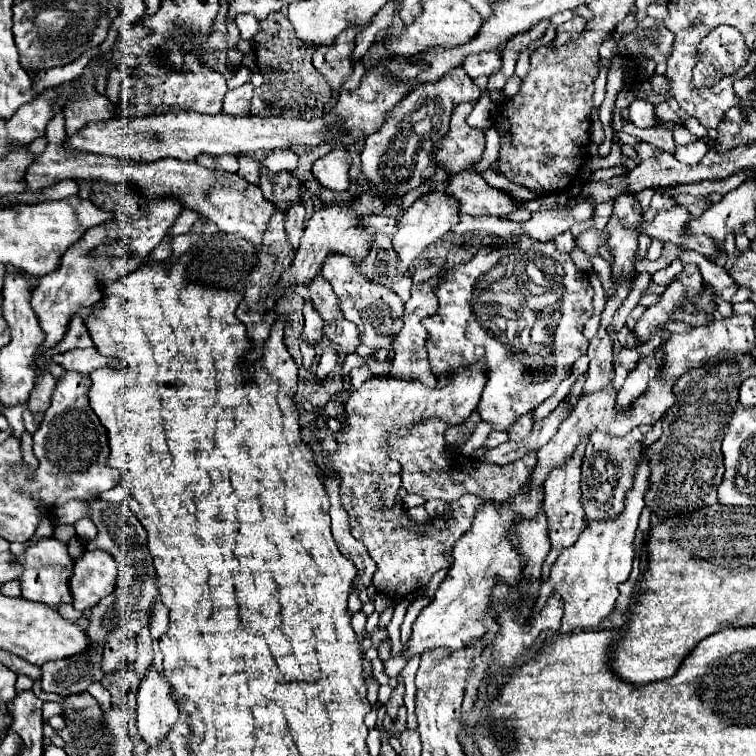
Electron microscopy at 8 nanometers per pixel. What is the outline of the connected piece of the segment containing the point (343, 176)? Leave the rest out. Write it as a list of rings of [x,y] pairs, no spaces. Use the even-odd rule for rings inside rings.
[[[334,148],[326,156],[318,158],[312,166],[312,174],[320,186],[330,190],[348,190],[350,152],[346,148]]]

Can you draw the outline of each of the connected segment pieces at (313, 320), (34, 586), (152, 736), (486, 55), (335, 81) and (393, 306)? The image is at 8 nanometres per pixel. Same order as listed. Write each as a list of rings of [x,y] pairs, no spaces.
[[[306,300],[304,304],[304,332],[302,332],[302,340],[310,342],[310,344],[316,344],[320,342],[322,338],[322,326],[324,326],[324,320],[320,316],[320,312],[314,308],[314,304],[310,300]]]
[[[42,538],[36,544],[30,544],[28,550],[16,558],[22,566],[24,566],[24,574],[18,578],[20,588],[22,588],[22,596],[26,600],[34,600],[34,602],[42,602],[48,604],[52,608],[58,608],[60,604],[70,604],[72,596],[68,590],[68,578],[72,574],[72,560],[66,552],[66,544],[58,542],[56,538]]]
[[[152,666],[140,682],[136,702],[138,702],[138,718],[136,726],[142,740],[148,746],[156,746],[166,740],[170,728],[174,728],[178,720],[178,706],[170,696],[172,686],[158,674]]]
[[[496,50],[490,52],[480,52],[480,54],[472,54],[464,60],[462,64],[464,72],[470,78],[478,78],[478,76],[492,76],[502,68],[502,56]]]
[[[346,28],[346,32],[338,34],[338,40],[330,44],[330,48],[316,48],[314,66],[324,74],[324,78],[330,82],[332,90],[340,88],[342,82],[352,72],[352,50],[354,50],[354,38],[356,28]]]
[[[326,256],[322,276],[332,284],[332,290],[340,300],[340,310],[344,312],[344,316],[358,326],[362,344],[384,348],[390,352],[392,338],[402,328],[404,302],[394,292],[390,292],[390,288],[366,280],[366,276],[362,276],[360,272],[360,266],[354,264],[354,260],[346,260],[346,256]]]

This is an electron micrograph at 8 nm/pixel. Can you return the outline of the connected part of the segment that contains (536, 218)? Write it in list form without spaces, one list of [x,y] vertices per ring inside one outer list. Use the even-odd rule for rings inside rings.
[[[580,200],[574,206],[540,208],[524,224],[524,230],[526,230],[526,236],[534,240],[550,242],[554,236],[570,230],[572,224],[588,220],[592,214],[594,214],[594,206],[590,200]]]

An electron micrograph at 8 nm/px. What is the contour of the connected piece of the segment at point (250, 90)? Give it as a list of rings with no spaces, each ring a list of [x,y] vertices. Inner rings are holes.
[[[242,84],[236,90],[230,90],[224,98],[224,106],[222,110],[226,114],[250,114],[250,98],[254,94],[254,86],[252,84]]]

